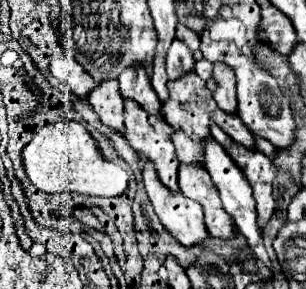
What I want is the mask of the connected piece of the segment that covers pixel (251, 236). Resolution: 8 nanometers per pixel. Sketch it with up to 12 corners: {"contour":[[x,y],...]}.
{"contour":[[214,139],[206,171],[248,247],[272,263],[256,227],[256,201],[244,173]]}

